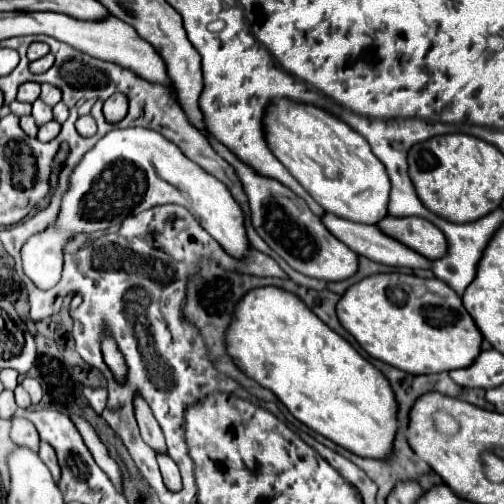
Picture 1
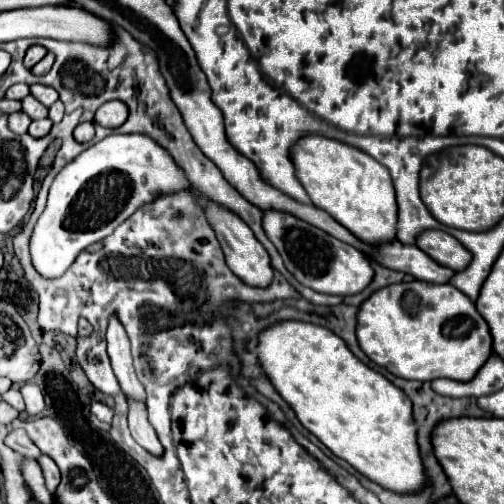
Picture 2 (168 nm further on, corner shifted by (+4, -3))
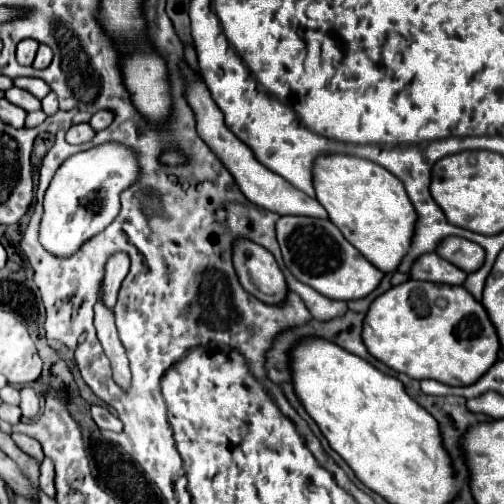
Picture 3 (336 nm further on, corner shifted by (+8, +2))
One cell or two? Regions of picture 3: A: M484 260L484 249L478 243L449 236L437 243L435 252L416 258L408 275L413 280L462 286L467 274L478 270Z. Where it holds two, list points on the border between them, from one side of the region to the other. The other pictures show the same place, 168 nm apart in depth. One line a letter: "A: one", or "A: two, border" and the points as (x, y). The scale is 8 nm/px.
A: two, border (434, 252), (451, 262), (467, 273)

